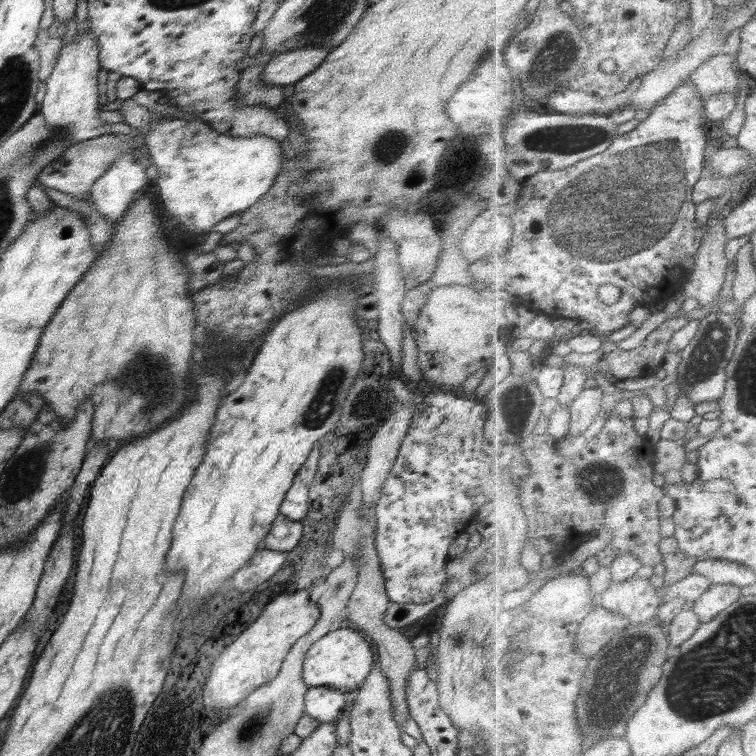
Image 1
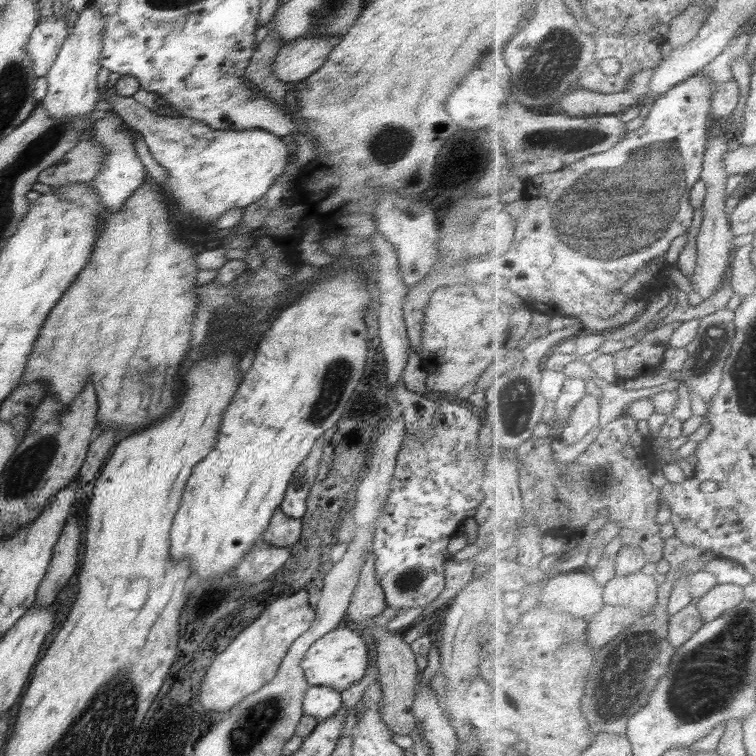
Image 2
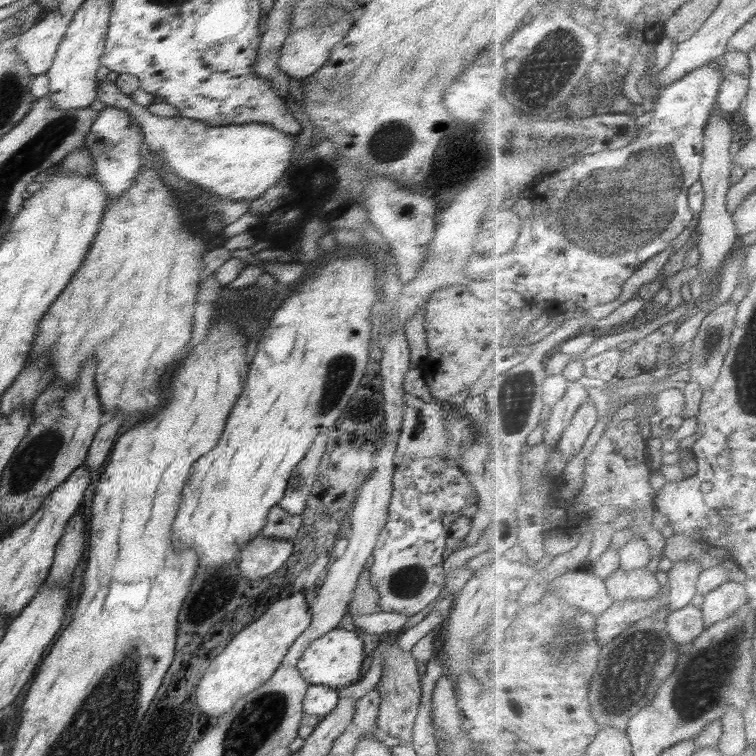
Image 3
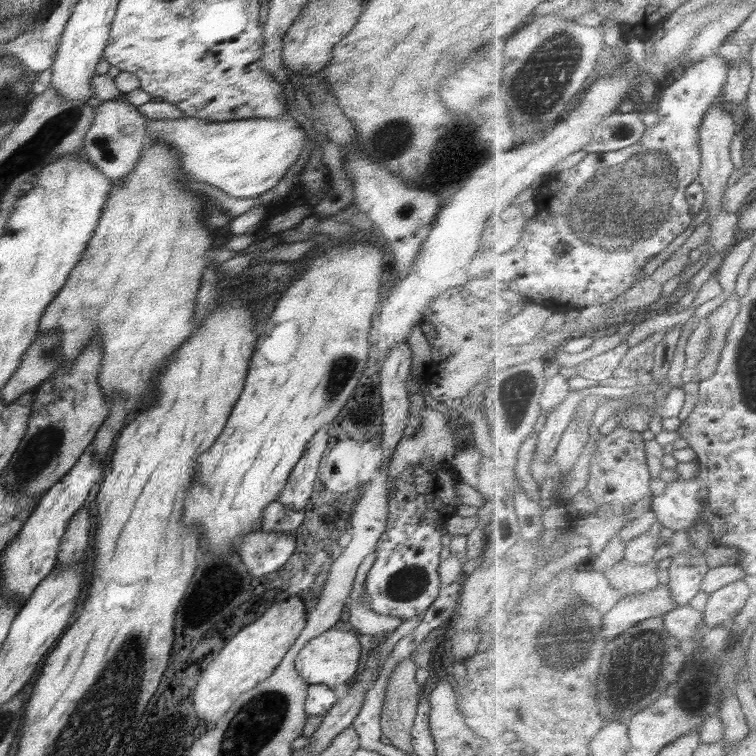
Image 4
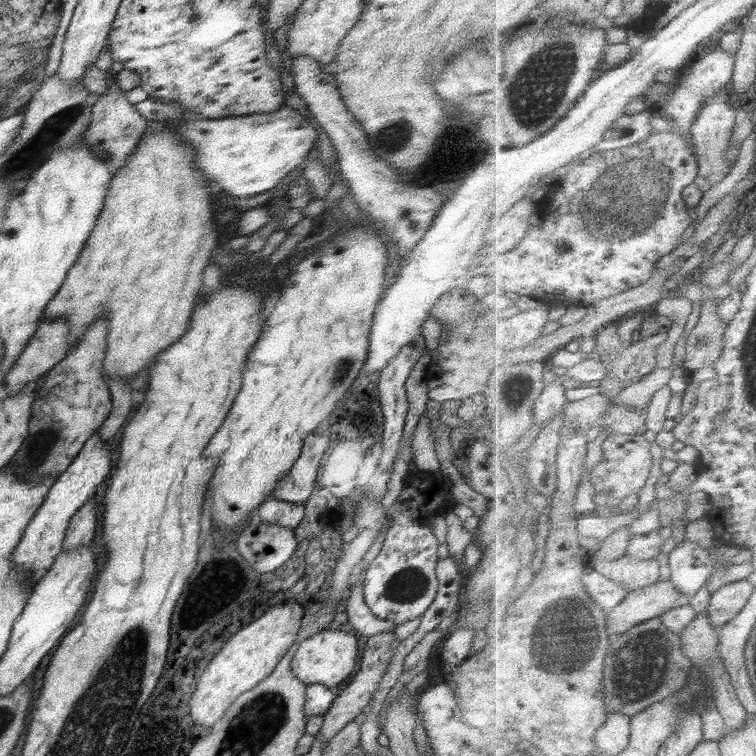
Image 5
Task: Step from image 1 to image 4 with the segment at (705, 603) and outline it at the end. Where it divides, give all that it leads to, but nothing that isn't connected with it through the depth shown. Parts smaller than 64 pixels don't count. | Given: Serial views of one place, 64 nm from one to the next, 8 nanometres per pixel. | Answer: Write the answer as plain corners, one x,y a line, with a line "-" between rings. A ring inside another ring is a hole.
740,580
720,591
714,592
706,606
705,622
709,630
722,623
729,624
736,619
748,605
754,592
746,580

